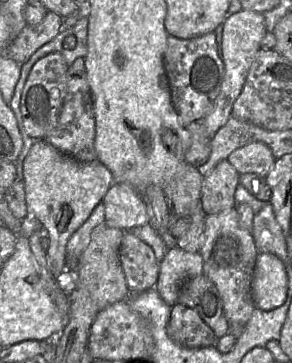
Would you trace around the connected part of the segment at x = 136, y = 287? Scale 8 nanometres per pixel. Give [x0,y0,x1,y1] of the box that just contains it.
[119,232,159,293]

